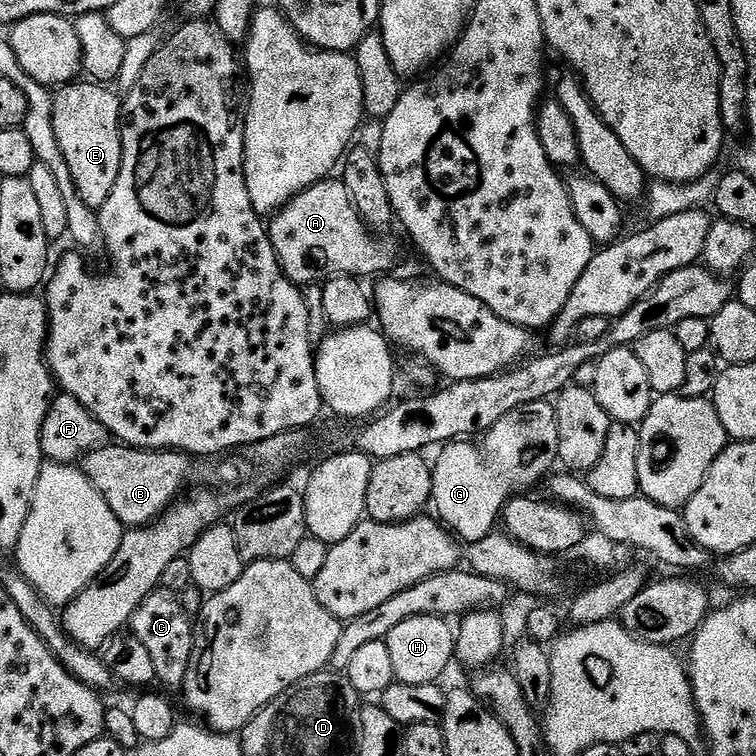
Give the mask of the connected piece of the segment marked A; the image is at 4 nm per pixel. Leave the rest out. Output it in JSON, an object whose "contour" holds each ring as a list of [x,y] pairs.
{"contour":[[[340,178],[320,180],[295,196],[271,217],[268,236],[280,269],[297,286],[323,285],[335,276],[379,277],[391,273],[388,271],[396,264],[395,246],[388,238],[377,238],[362,222]]]}

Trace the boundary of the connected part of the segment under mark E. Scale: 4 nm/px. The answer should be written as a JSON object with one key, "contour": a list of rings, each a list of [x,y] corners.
{"contour":[[[95,82],[80,83],[66,84],[55,93],[54,134],[58,134],[58,146],[62,146],[62,154],[66,154],[66,166],[70,166],[70,174],[74,174],[74,186],[82,196],[82,202],[98,210],[106,198],[110,198],[122,166],[122,100],[111,92],[111,87]]]}

